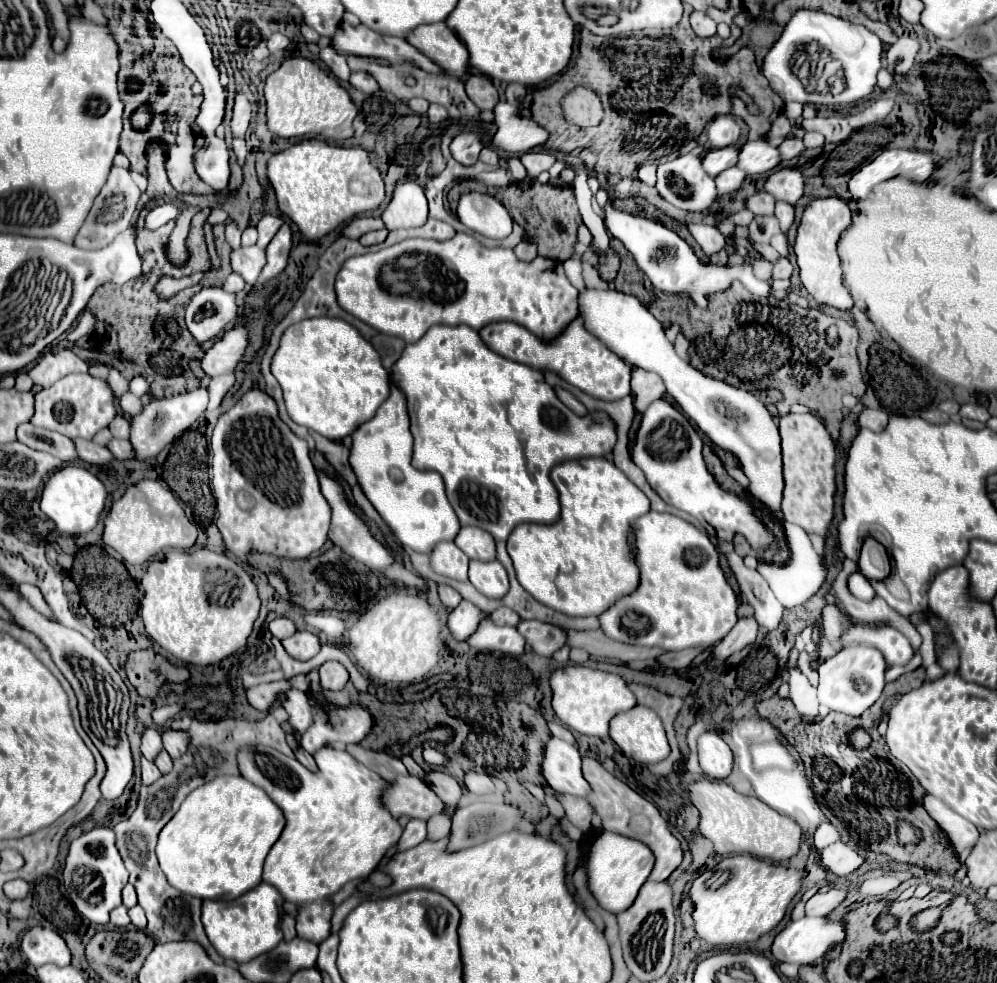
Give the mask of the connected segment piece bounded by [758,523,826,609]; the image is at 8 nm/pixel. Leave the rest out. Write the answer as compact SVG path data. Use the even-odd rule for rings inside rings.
M784 523L784 532L787 539L788 548L791 551L791 557L786 565L778 565L778 563L766 563L760 561L758 563L758 571L760 575L768 581L770 589L774 591L776 599L784 605L784 607L796 607L802 605L804 601L808 601L824 583L826 579L826 571L822 567L822 557L816 553L807 533L797 525Z

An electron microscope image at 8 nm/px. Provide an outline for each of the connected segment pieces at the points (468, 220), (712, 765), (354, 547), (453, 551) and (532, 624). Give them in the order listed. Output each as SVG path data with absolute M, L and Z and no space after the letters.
M486 193L462 195L458 203L458 217L466 227L490 239L506 239L514 225L508 209Z
M706 731L698 739L698 761L706 777L724 779L732 771L732 751L716 731Z
M318 473L318 477L320 477L322 493L324 493L324 497L328 499L330 507L332 507L330 541L332 541L334 545L338 545L346 555L350 555L352 559L364 563L364 565L370 567L370 569L384 569L384 567L392 565L392 563L394 563L394 553L388 551L382 543L378 543L378 541L372 537L372 533L370 533L370 529L366 527L366 523L364 523L364 521L362 521L362 519L352 511L352 507L350 507L346 495L344 495L340 483L334 481L334 479L330 479L330 477L324 475L324 473Z
M452 541L438 543L430 555L432 569L456 581L468 581L468 561L470 559Z
M520 621L516 629L526 639L526 643L542 657L552 657L552 653L564 647L566 643L564 631L556 625L548 625L540 621Z

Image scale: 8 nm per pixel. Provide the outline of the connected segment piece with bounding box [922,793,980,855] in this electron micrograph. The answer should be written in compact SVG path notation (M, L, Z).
M926 793L922 799L922 807L936 821L936 825L946 833L948 843L956 855L962 855L966 849L976 845L980 837L980 831L976 829L976 825L964 819L962 815L958 815L956 811L952 811L944 801Z

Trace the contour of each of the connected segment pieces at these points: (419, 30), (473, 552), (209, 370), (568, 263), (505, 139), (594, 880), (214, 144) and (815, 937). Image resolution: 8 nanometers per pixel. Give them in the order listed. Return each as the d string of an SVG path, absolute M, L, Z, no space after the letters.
M430 23L416 27L406 41L438 63L450 77L462 77L468 69L468 51L446 23Z
M462 527L454 539L454 543L470 557L478 561L496 559L496 541L488 531L480 527Z
M240 325L232 327L230 331L224 333L222 339L218 339L210 349L204 351L204 357L200 359L202 371L210 377L232 373L236 363L242 359L246 345L248 345L248 331Z
M571 257L562 263L566 276L574 287L579 288L580 292L585 290L585 283L582 277L581 261L575 257Z
M498 101L492 111L494 111L494 123L498 127L492 139L492 145L496 149L508 153L528 153L530 149L546 143L548 139L546 129L534 123L532 119L522 117L514 105Z
M600 831L590 843L584 863L588 875L588 889L602 909L618 915L634 903L638 889L652 871L652 863L654 863L654 855L644 843L616 833Z
M208 137L206 145L194 155L194 167L198 176L216 193L228 189L230 181L230 155L224 137Z
M802 917L786 925L774 939L770 953L778 963L808 965L826 955L846 937L842 921L826 921L818 917Z

